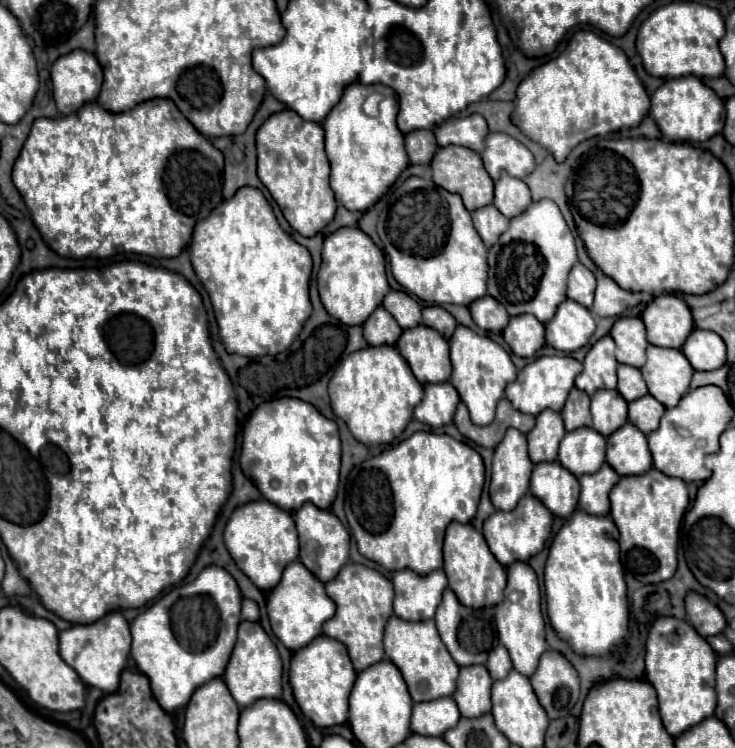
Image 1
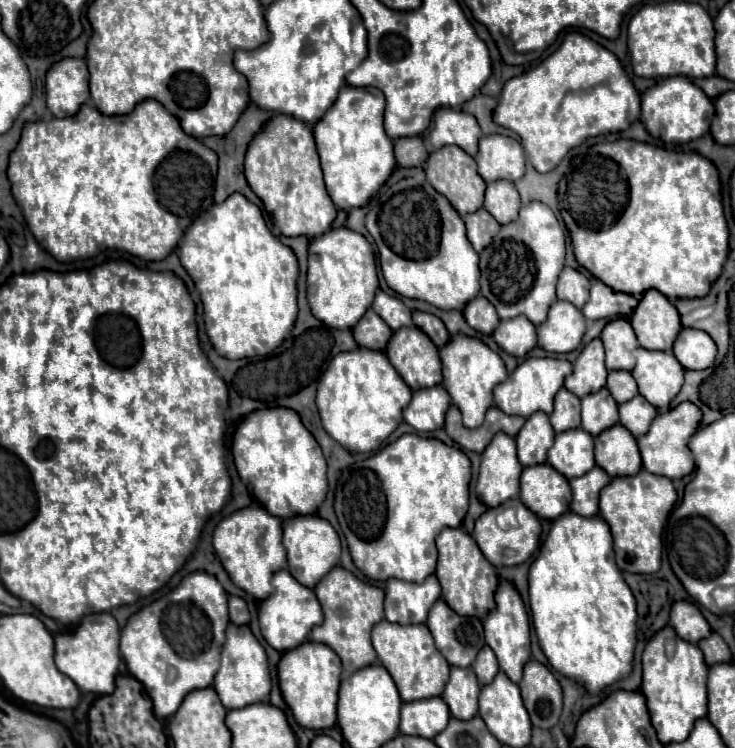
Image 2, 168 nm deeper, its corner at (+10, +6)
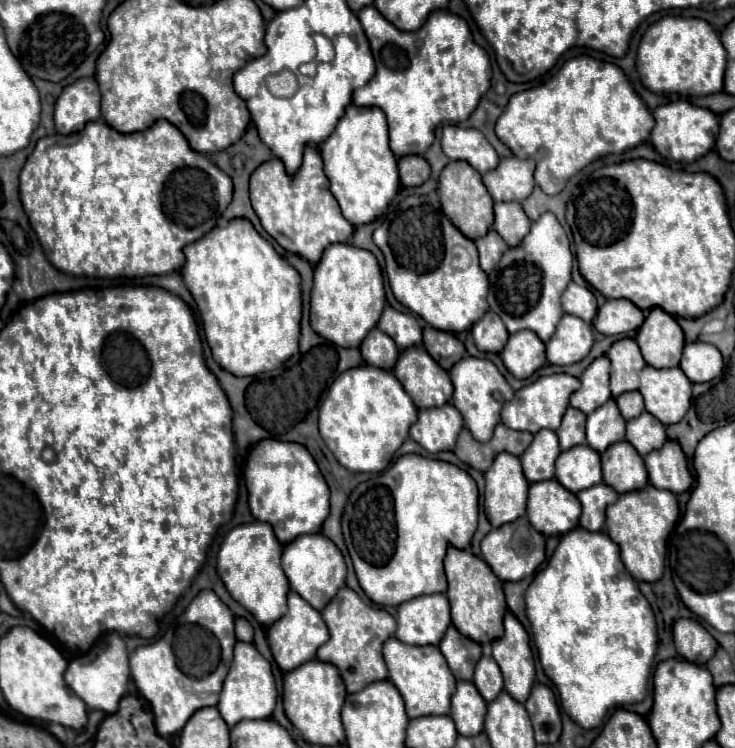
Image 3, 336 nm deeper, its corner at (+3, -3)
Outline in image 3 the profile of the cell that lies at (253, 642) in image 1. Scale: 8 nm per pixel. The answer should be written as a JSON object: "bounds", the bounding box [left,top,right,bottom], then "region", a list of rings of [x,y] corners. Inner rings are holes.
{"bounds":[217,641,277,727],"region":[[[237,641],[235,659],[229,667],[229,673],[223,683],[221,699],[217,703],[221,717],[227,721],[229,727],[239,723],[241,719],[269,719],[275,709],[275,701],[277,701],[277,689],[269,661],[257,651],[253,643]]]}

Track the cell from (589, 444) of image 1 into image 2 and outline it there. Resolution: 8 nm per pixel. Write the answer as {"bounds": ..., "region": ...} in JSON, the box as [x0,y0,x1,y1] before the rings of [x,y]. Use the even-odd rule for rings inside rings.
{"bounds":[548,428,594,478],"region":[[[582,428],[556,434],[554,446],[548,450],[548,464],[566,478],[584,476],[594,468],[592,440]]]}

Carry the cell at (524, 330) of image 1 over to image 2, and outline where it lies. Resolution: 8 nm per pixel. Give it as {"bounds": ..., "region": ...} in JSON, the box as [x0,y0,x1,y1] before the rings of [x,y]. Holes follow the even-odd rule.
{"bounds":[494,316,536,358],"region":[[[526,316],[502,320],[494,332],[494,340],[506,354],[522,358],[536,346],[536,326]]]}

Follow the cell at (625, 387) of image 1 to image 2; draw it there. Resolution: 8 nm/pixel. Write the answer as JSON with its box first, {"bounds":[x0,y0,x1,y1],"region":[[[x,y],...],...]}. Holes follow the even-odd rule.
{"bounds":[606,372,638,404],"region":[[[608,372],[606,388],[612,392],[612,396],[618,404],[624,404],[638,394],[636,380],[632,378],[630,372]]]}

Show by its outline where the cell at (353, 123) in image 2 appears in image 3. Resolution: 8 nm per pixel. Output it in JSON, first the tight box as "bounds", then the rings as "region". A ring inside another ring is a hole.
{"bounds":[319,105,399,227],"region":[[[349,105],[335,131],[319,145],[329,191],[337,199],[343,217],[359,227],[377,219],[399,191],[397,159],[387,139],[387,119],[379,107]]]}

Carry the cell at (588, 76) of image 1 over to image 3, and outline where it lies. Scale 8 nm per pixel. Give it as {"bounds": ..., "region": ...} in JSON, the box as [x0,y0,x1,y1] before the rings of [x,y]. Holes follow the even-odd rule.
{"bounds":[495,55,655,195],"region":[[[577,55],[565,61],[565,65],[543,85],[511,95],[503,115],[497,119],[495,133],[507,147],[511,147],[513,155],[533,157],[537,161],[537,185],[547,195],[555,195],[565,187],[571,175],[581,171],[593,159],[605,157],[609,153],[623,153],[625,149],[633,149],[639,143],[649,141],[651,125],[655,125],[651,111],[647,109],[643,99],[633,91],[625,73],[617,65],[595,59],[591,55]]]}

